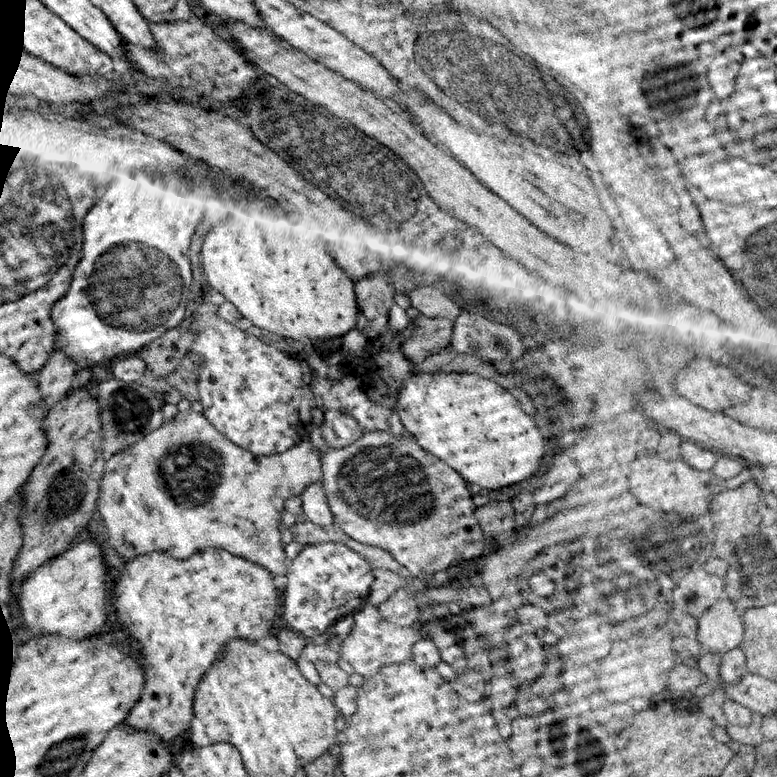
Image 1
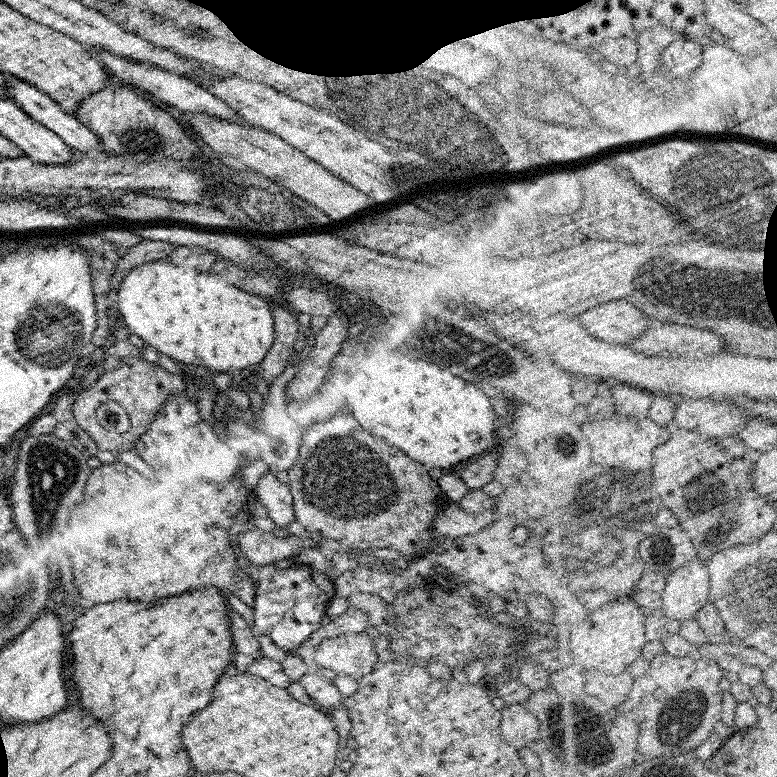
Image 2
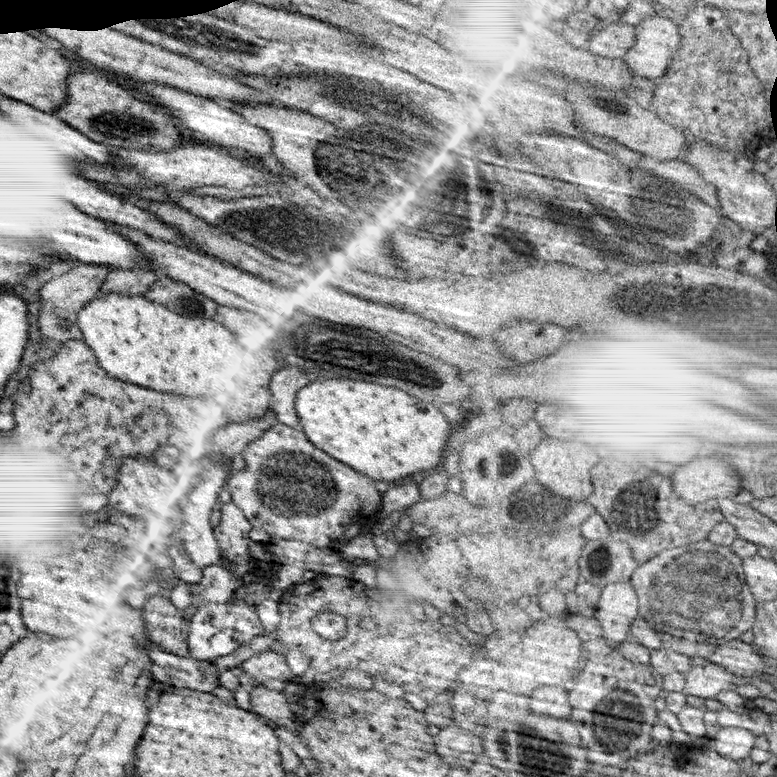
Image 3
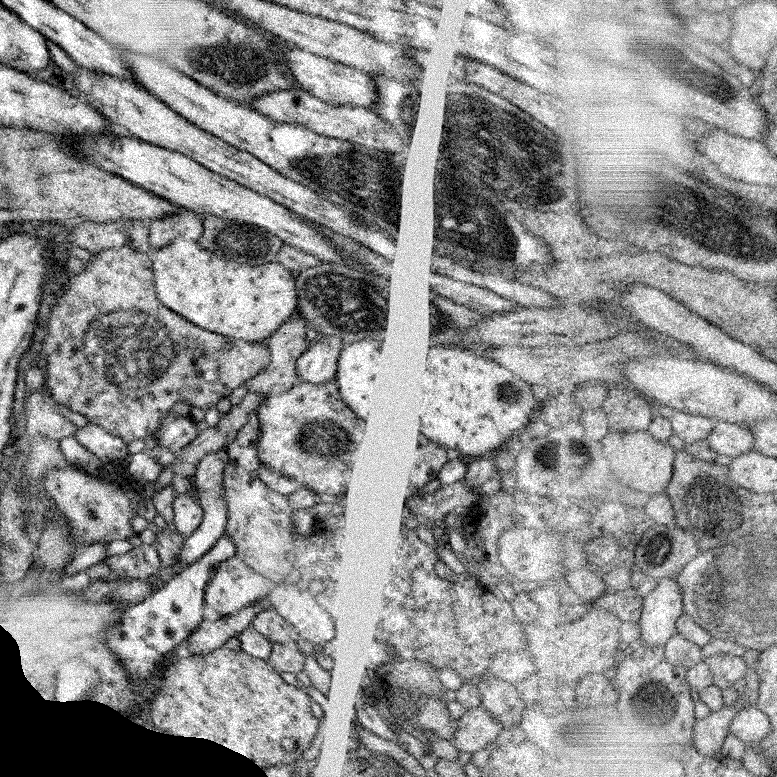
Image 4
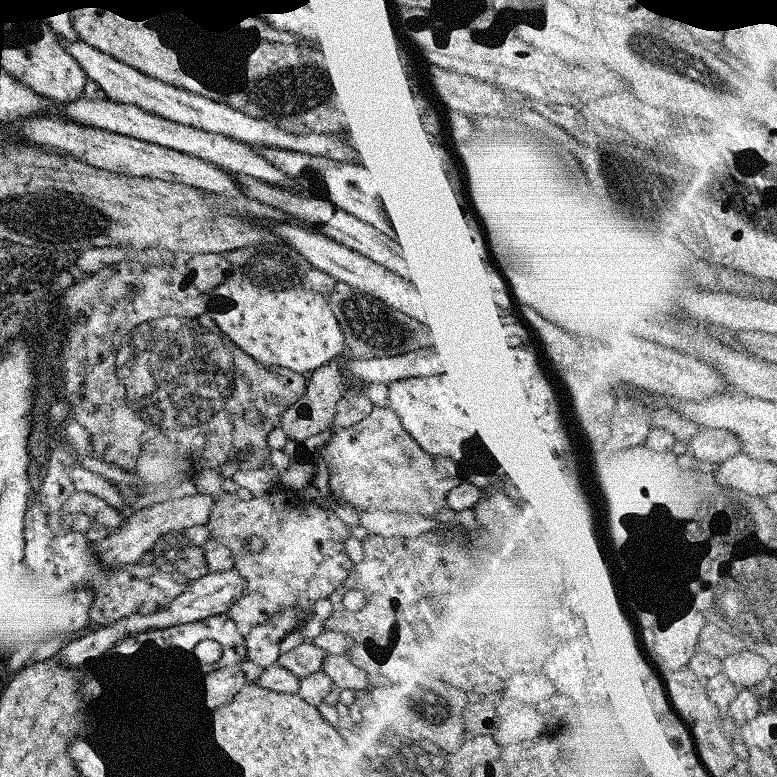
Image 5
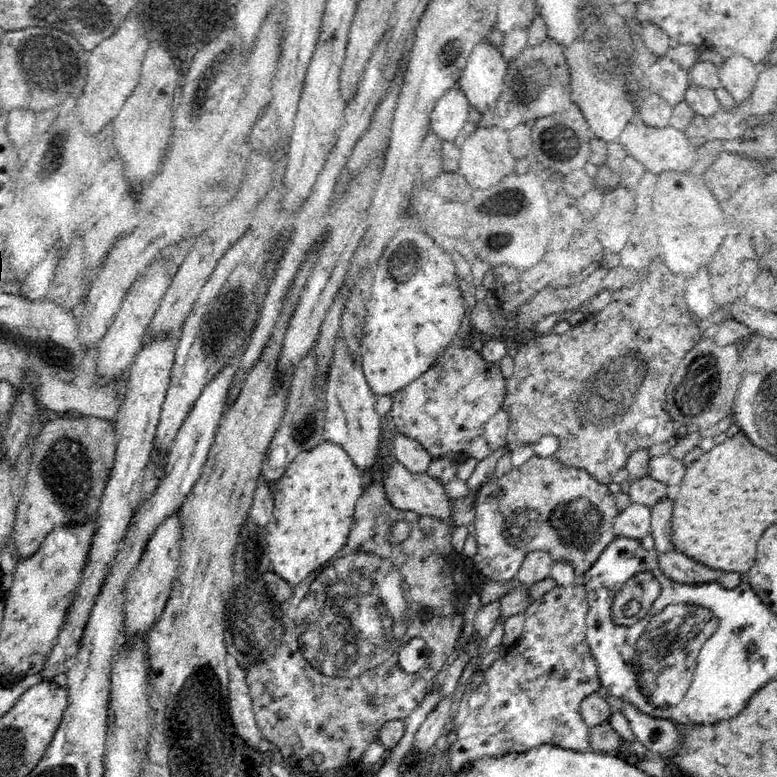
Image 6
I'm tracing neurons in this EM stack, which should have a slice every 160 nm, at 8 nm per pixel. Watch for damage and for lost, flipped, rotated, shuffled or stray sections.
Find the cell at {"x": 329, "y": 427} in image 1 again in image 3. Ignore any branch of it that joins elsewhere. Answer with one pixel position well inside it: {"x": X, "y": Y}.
{"x": 197, "y": 537}

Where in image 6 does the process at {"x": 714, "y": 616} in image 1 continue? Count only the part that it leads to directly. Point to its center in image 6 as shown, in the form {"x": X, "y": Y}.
{"x": 658, "y": 146}

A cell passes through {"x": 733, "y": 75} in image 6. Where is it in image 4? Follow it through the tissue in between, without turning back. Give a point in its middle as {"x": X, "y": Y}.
{"x": 753, "y": 727}

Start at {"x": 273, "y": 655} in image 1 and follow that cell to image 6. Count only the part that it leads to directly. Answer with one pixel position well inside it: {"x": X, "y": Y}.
{"x": 729, "y": 496}

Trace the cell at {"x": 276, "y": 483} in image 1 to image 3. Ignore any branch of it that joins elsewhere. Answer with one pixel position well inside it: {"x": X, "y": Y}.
{"x": 74, "y": 572}

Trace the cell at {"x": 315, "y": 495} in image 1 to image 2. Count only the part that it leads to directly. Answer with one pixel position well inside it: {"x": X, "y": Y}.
{"x": 276, "y": 500}

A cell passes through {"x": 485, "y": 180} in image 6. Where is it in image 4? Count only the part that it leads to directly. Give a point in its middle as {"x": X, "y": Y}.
{"x": 646, "y": 464}

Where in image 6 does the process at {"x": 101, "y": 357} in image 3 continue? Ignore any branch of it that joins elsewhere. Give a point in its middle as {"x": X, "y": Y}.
{"x": 314, "y": 506}

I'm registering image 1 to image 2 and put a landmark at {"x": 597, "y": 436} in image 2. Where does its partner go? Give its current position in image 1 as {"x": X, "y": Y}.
{"x": 643, "y": 483}

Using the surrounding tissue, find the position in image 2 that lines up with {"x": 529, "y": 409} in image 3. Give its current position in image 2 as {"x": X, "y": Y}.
{"x": 586, "y": 396}

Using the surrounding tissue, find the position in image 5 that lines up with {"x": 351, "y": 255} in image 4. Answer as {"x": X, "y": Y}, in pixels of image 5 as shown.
{"x": 384, "y": 282}

